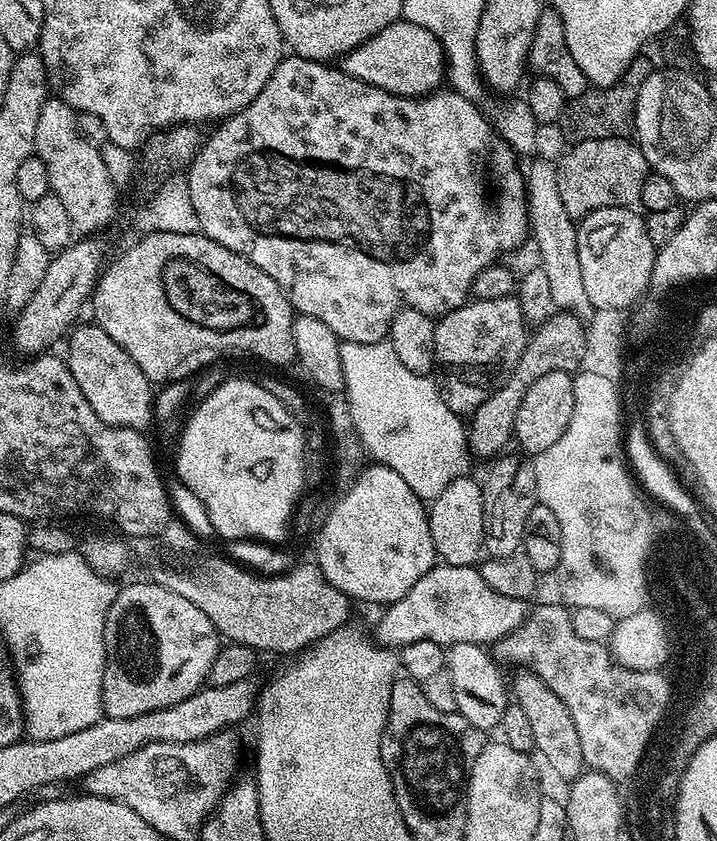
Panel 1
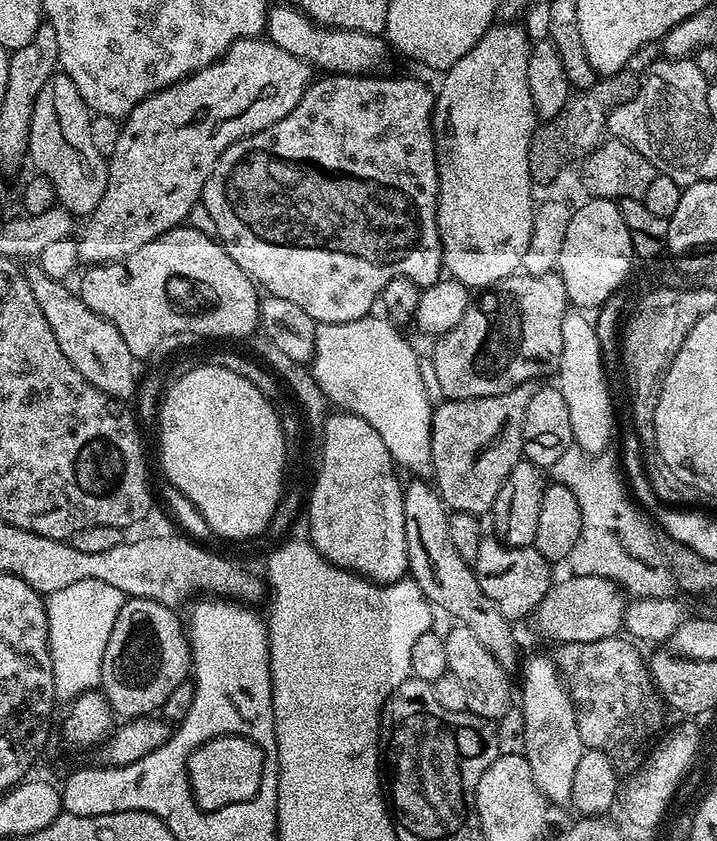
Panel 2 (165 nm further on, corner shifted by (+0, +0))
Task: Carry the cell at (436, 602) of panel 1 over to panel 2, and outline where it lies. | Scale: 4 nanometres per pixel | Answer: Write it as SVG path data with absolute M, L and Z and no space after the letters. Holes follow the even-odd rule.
M569 575L569 580L553 583L536 607L534 621L544 636L560 644L598 642L602 638L620 636L624 627L626 596L613 580L597 576Z

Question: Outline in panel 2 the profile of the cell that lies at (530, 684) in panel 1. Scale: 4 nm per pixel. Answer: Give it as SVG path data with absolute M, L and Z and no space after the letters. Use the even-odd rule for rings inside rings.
M412 478L409 484L407 481L403 485L403 489L406 542L408 543L408 572L411 579L415 580L429 604L437 609L445 608L456 619L453 621L459 627L469 628L478 637L478 642L482 642L482 646L486 646L486 650L490 650L490 654L494 654L498 666L502 666L504 672L515 673L515 668L516 671L518 668L518 660L516 664L516 636L512 633L513 625L502 614L502 610L498 610L498 606L494 606L494 602L490 602L490 598L486 598L486 594L482 594L482 586L478 586L478 578L473 565L464 560L462 554L458 554L458 550L450 538L450 522L448 521L450 512L445 508L443 500L440 499L440 493L424 478Z

